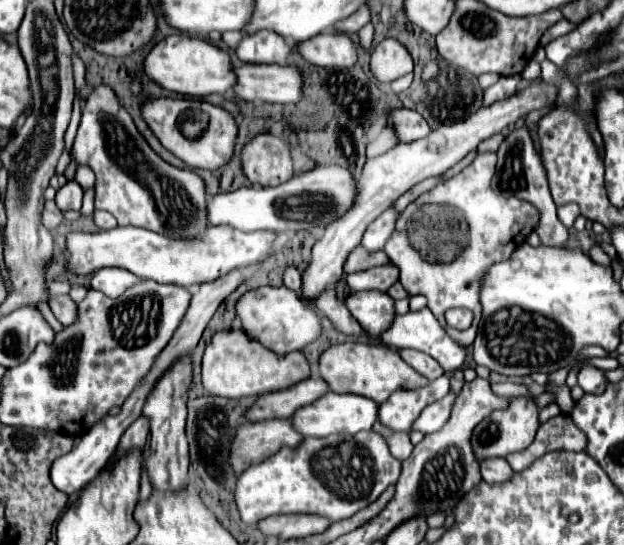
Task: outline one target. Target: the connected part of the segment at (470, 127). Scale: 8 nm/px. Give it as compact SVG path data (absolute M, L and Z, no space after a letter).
M533 80L527 88L523 88L519 94L513 94L505 100L499 100L487 108L479 108L471 118L465 122L457 122L453 126L439 126L433 130L427 138L415 140L415 142L401 142L389 152L371 158L365 162L365 168L357 182L357 192L353 198L351 208L341 218L333 220L325 226L325 234L321 240L313 246L313 258L303 274L303 294L309 300L315 300L315 294L319 290L325 290L327 286L335 284L343 276L343 264L347 256L361 244L361 236L367 230L369 222L373 222L381 212L385 212L401 194L405 194L409 188L413 188L417 182L439 176L457 162L461 162L469 152L473 152L479 142L491 138L493 134L503 132L505 128L513 126L519 118L531 114L533 110L541 110L547 106L555 106L559 96L557 84L547 84L543 80Z

